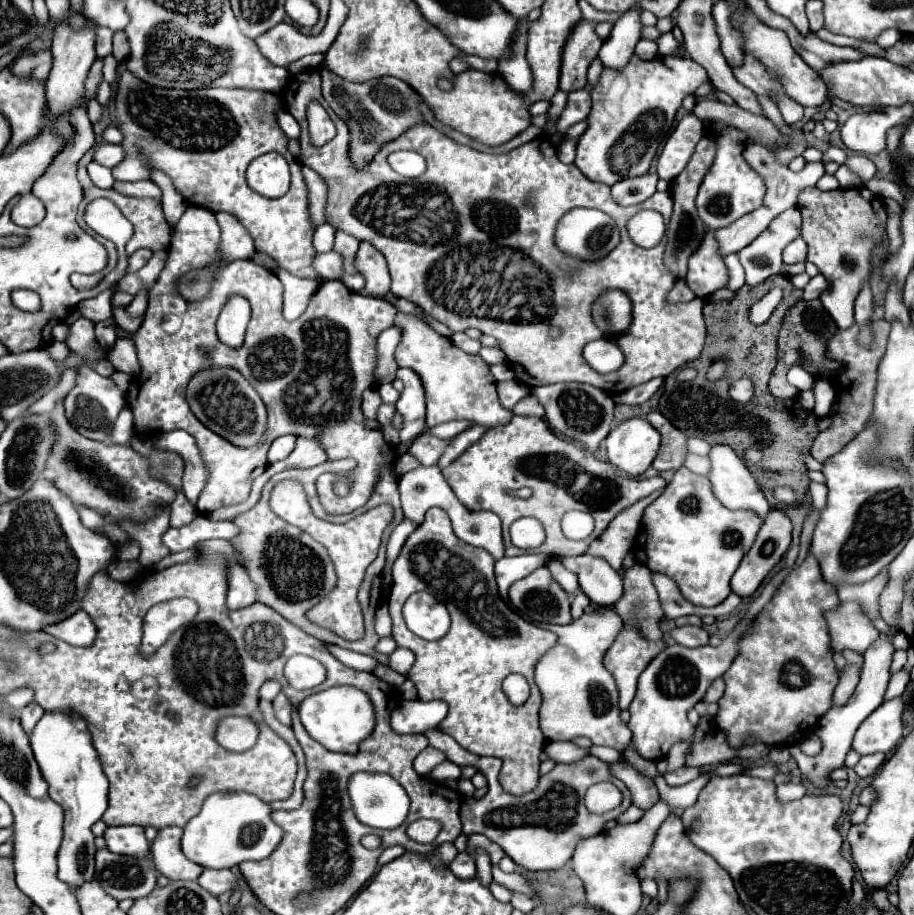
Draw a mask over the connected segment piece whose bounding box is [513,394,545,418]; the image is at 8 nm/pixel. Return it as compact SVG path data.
M529 394L529 396L525 396L523 398L523 402L519 402L519 404L515 404L515 408L513 408L513 412L515 414L525 414L525 416L529 416L529 414L533 414L533 416L543 416L543 406L541 406L541 402L533 396L533 394Z

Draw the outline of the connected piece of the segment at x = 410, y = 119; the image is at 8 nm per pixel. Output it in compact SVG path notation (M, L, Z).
M319 68L323 78L323 98L327 98L333 112L337 112L349 126L355 138L355 164L365 166L371 162L373 154L381 148L383 142L389 142L403 134L407 128L419 122L429 122L437 128L437 118L429 104L403 80L393 76L381 76L367 82L349 82L331 72L329 68Z

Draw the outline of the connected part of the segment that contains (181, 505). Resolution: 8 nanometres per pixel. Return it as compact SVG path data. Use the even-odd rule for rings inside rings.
M177 494L171 506L171 526L185 526L195 518L195 506L189 504L185 494ZM177 504L177 506L175 506Z

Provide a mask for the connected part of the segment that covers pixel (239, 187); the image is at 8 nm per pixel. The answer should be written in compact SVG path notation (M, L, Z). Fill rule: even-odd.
M125 70L119 78L117 94L115 94L115 104L117 104L117 120L119 128L125 134L125 150L127 158L121 162L121 166L113 168L115 180L121 182L137 182L137 180L147 180L149 178L149 166L159 168L167 176L171 176L175 188L181 192L181 196L189 204L205 206L211 212L225 210L229 214L235 214L237 220L253 234L255 248L259 252L269 254L271 258L277 258L281 262L281 268L287 272L299 276L299 278L313 278L313 280L323 280L319 272L313 268L313 258L315 258L315 248L313 248L313 232L315 224L309 214L309 202L307 202L307 184L301 174L301 164L291 156L287 150L289 138L277 124L277 102L279 94L273 92L263 92L263 90L243 90L243 88L205 88L205 90L161 90L153 86L145 86L139 78L133 78L129 70ZM265 152L279 152L287 160L291 168L291 188L285 196L281 198L265 198L259 196L255 190L249 188L245 180L245 170L249 162Z

